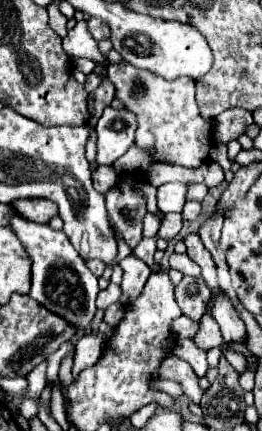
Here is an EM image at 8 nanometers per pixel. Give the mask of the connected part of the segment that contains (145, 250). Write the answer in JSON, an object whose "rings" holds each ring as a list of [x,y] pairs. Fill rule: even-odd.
{"rings":[[[144,238],[144,240],[132,250],[132,252],[134,252],[136,256],[140,256],[154,272],[160,270],[160,266],[154,264],[154,252],[158,250],[158,248],[156,248],[156,240],[158,240],[158,238]]]}

